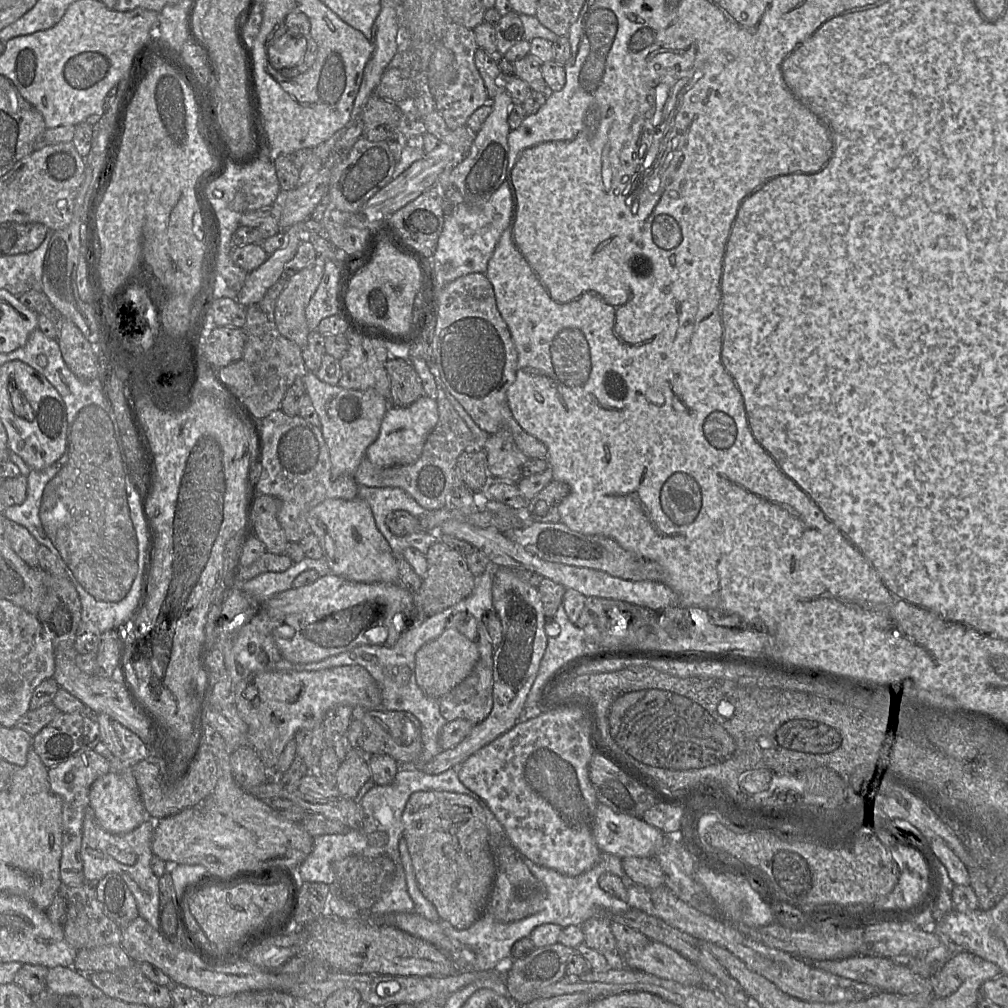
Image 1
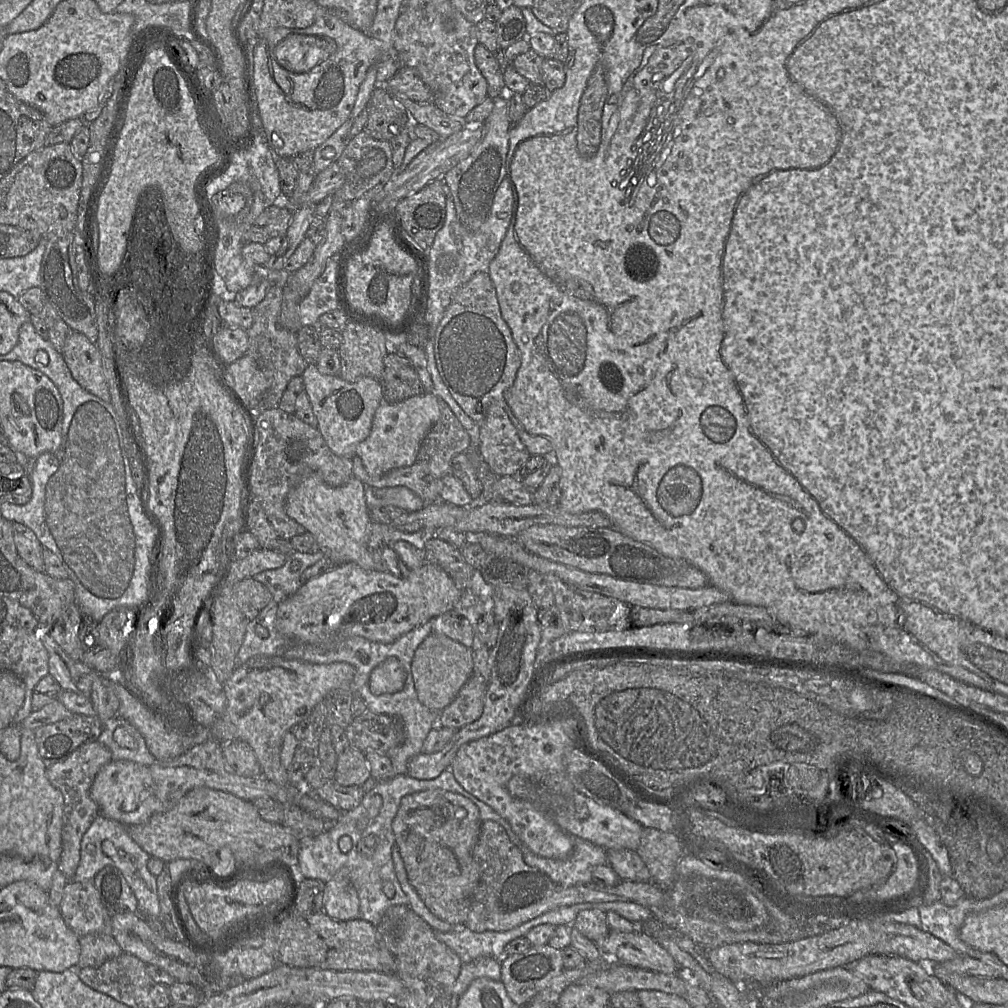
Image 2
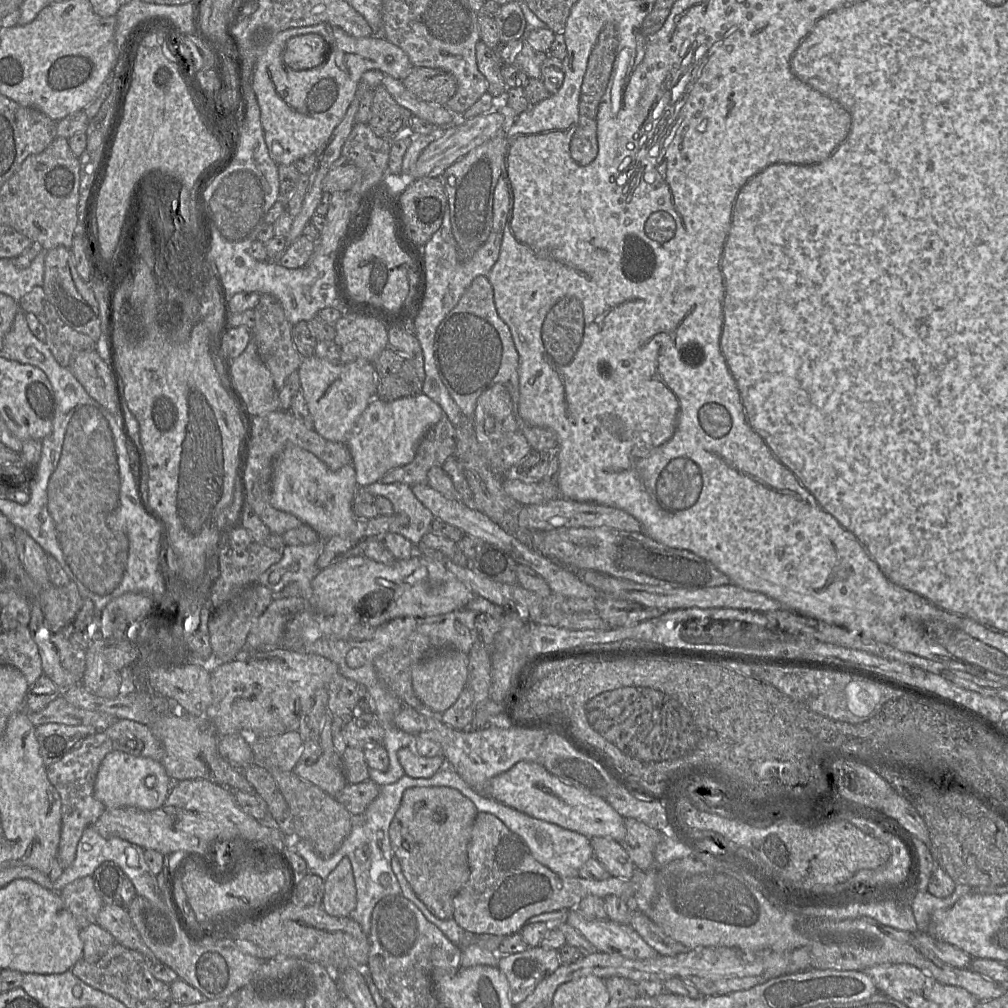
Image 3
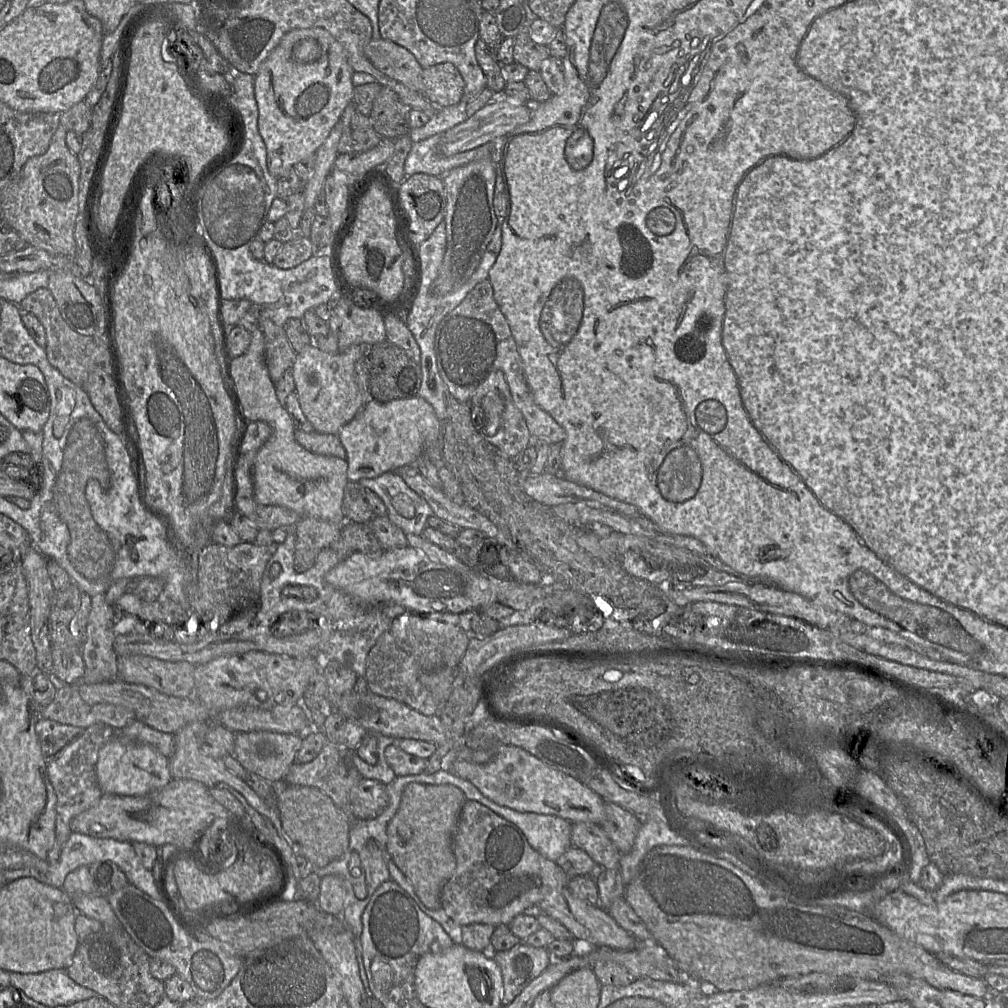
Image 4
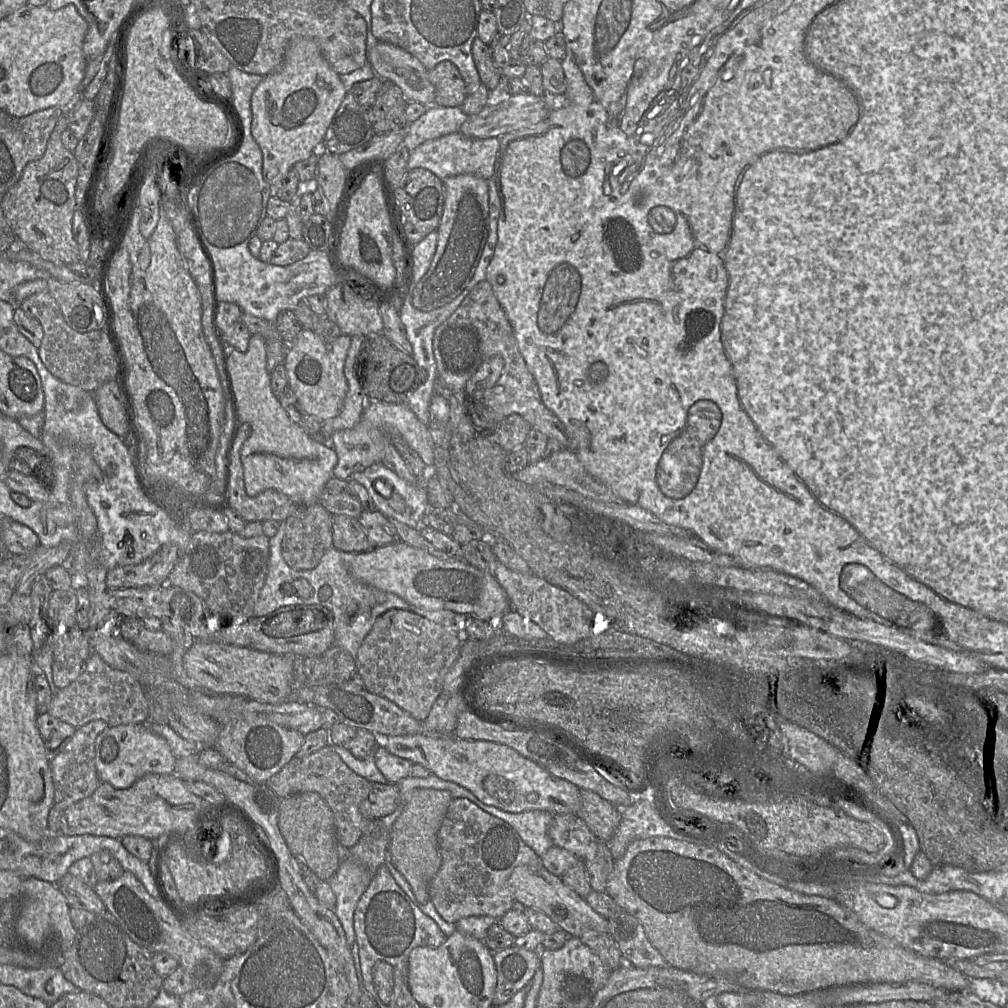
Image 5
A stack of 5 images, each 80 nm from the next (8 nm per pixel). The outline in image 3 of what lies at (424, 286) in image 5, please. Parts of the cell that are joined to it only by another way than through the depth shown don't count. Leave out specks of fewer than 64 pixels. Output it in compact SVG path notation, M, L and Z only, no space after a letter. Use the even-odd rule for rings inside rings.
M507 130L470 151L441 175L458 258L469 260L486 242L493 226L493 195L507 151Z

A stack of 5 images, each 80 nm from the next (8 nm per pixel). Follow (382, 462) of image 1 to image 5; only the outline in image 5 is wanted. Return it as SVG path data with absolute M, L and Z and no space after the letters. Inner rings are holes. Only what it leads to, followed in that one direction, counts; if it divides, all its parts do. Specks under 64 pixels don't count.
M367 398L360 422L351 429L337 430L330 437L338 457L333 470L334 477L347 481L353 473L382 462L386 448L392 443L391 434L399 435L426 464L423 476L418 477L419 480L427 482L435 475L433 440L428 426L422 423L405 403L388 403Z

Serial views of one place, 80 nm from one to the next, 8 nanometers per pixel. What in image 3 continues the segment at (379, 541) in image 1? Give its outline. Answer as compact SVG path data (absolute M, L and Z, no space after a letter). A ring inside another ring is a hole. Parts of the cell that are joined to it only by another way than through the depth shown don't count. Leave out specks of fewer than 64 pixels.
M288 445L273 464L270 504L277 510L293 514L326 539L344 535L352 529L357 520L352 511L352 501L358 487L352 464L332 471L311 452Z

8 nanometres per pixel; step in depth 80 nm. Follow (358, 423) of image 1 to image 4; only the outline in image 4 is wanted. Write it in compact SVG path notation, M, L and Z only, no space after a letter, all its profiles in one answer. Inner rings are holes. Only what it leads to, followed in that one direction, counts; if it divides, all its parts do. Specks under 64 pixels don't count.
M310 344L297 353L291 371L295 392L306 418L316 432L337 434L364 407L364 392L357 381L356 364L364 360L362 347L353 345L345 351L330 354Z

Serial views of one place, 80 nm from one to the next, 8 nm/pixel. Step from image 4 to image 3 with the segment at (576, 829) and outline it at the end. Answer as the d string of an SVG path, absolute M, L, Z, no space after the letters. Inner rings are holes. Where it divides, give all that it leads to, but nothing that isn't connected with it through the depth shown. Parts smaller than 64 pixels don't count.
M592 837L590 843L594 857L610 876L631 879L636 872L636 866L618 841L607 837Z

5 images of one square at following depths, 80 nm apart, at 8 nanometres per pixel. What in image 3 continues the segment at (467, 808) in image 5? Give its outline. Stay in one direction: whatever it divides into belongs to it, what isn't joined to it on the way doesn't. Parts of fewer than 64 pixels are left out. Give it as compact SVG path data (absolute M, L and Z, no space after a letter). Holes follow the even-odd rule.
M478 812L476 815L467 857L470 876L466 884L453 898L453 918L461 928L475 935L508 936L519 933L531 917L575 908L585 897L590 895L602 899L609 895L631 899L635 895L635 884L631 879L608 876L603 880L595 880L580 876L559 876L535 860L524 841L509 830L500 819L486 812Z

